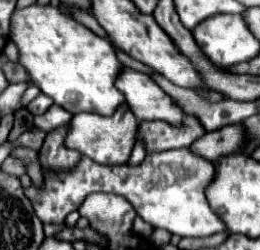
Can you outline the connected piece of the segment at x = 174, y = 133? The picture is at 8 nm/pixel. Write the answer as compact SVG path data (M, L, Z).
M186 114L182 126L170 126L168 122L142 122L140 136L144 136L148 152L162 152L170 148L188 148L194 140L206 134L200 120L192 114Z

